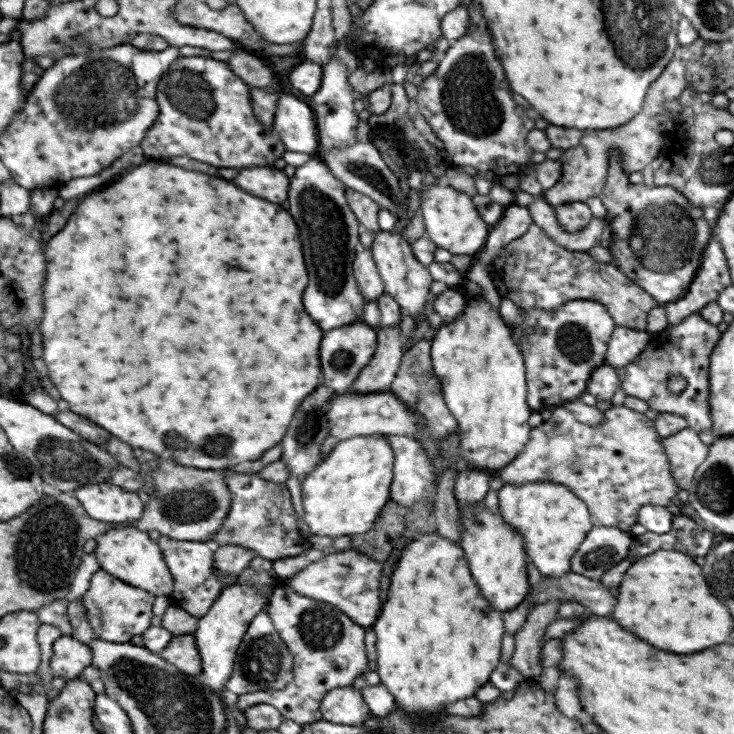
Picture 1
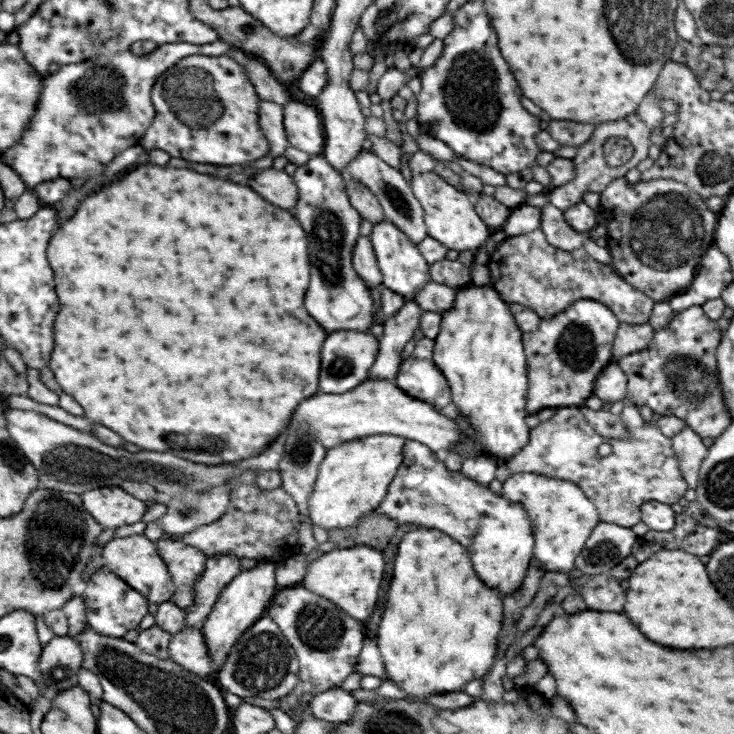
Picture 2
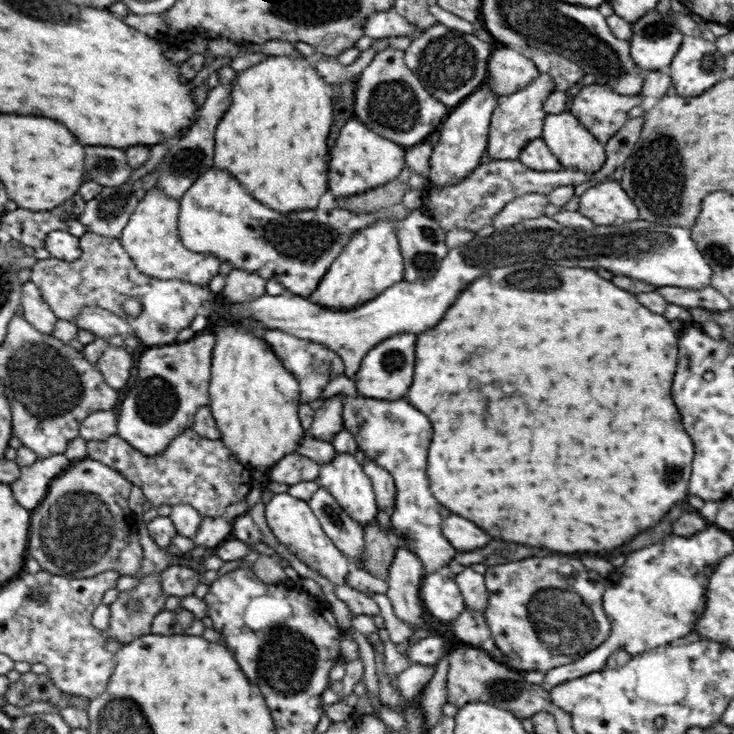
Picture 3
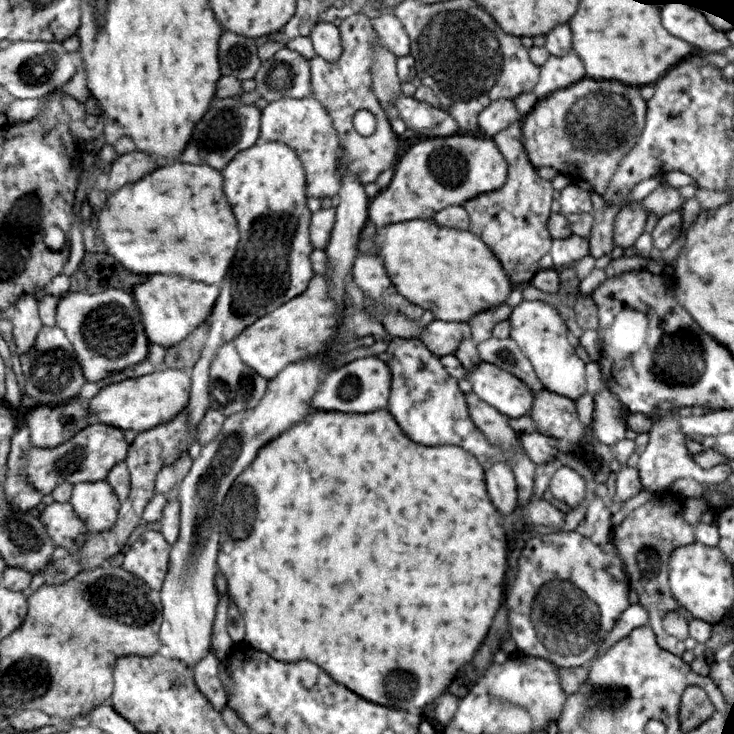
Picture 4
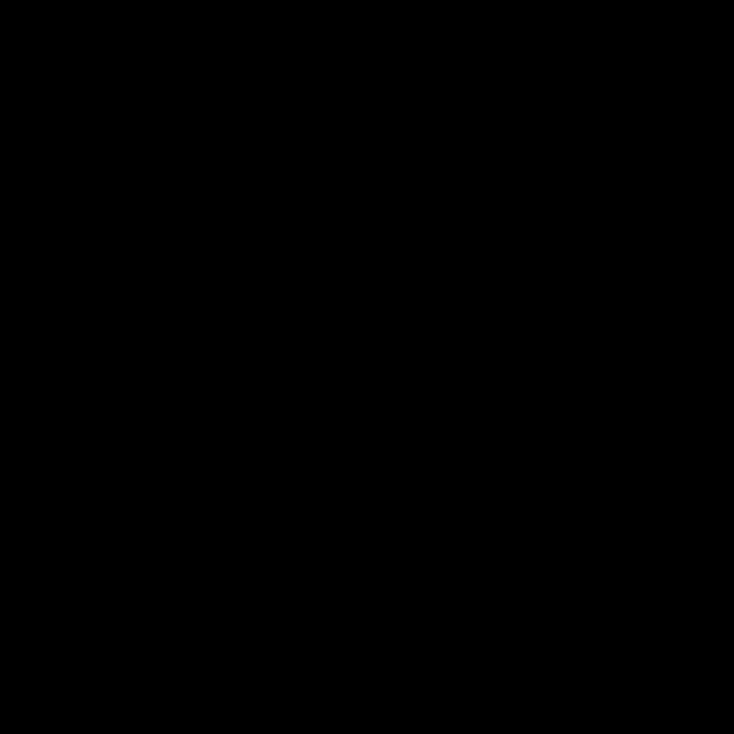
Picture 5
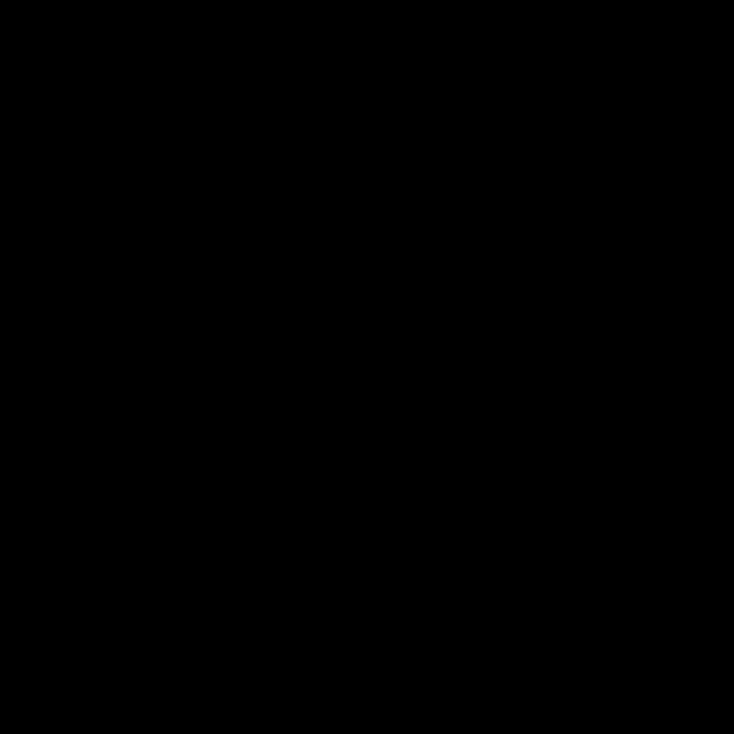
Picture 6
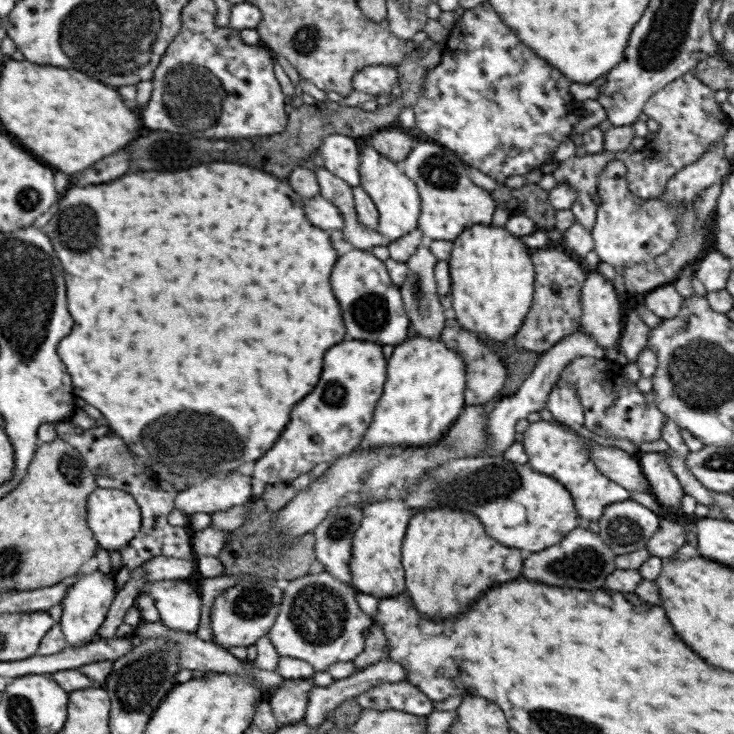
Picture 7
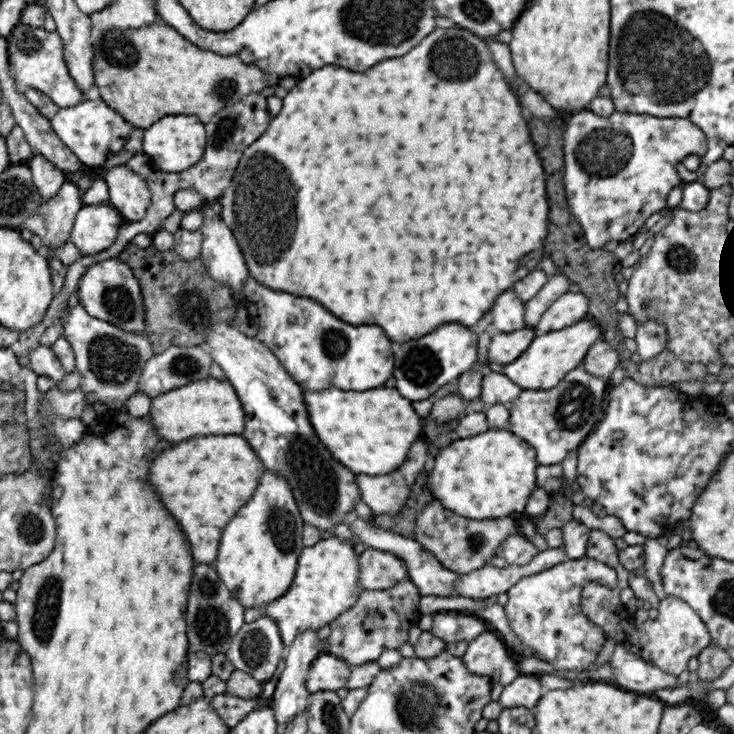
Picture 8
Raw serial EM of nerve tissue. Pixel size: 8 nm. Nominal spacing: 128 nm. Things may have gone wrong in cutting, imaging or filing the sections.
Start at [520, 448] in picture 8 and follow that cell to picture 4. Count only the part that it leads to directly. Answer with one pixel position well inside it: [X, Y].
[451, 273]

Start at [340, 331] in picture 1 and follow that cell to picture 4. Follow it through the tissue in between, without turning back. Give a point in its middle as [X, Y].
[364, 384]

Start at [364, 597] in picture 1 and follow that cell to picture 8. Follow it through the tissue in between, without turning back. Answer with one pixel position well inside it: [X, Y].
[205, 406]

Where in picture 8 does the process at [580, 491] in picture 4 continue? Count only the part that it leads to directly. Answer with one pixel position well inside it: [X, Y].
[569, 308]

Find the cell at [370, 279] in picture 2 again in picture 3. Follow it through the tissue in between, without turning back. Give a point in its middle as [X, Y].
[385, 489]

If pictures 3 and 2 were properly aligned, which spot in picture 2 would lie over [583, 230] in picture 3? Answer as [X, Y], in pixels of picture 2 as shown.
[141, 486]

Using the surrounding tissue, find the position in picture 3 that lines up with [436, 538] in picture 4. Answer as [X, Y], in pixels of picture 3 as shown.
[516, 476]

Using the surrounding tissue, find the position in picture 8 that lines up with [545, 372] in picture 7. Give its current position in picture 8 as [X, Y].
[392, 543]

